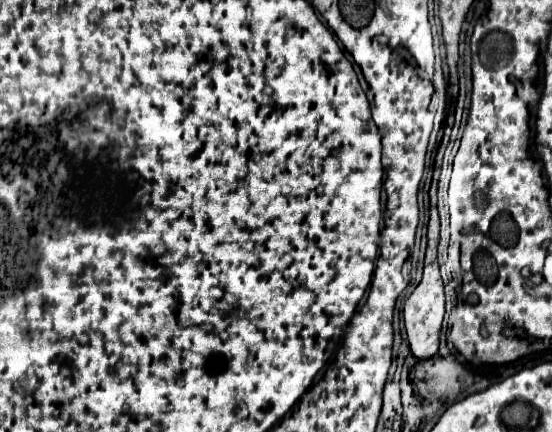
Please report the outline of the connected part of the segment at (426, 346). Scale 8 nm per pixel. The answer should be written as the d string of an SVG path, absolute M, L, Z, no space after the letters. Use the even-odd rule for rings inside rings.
M449 114L445 119L445 125L443 128L444 135L437 147L434 157L432 181L428 192L430 205L428 209L428 243L426 247L426 261L424 261L424 275L422 275L420 285L412 291L412 295L410 295L410 297L406 299L406 303L404 303L404 327L406 327L406 333L408 333L408 343L410 343L410 349L412 349L412 353L414 353L418 359L428 359L428 357L432 357L432 355L436 355L438 353L438 335L440 335L440 327L442 327L442 319L444 319L445 314L446 300L444 285L440 275L439 264L438 261L436 261L436 247L438 247L440 238L440 219L437 209L437 192L444 152L447 144L449 143L453 125L454 117L452 114Z

